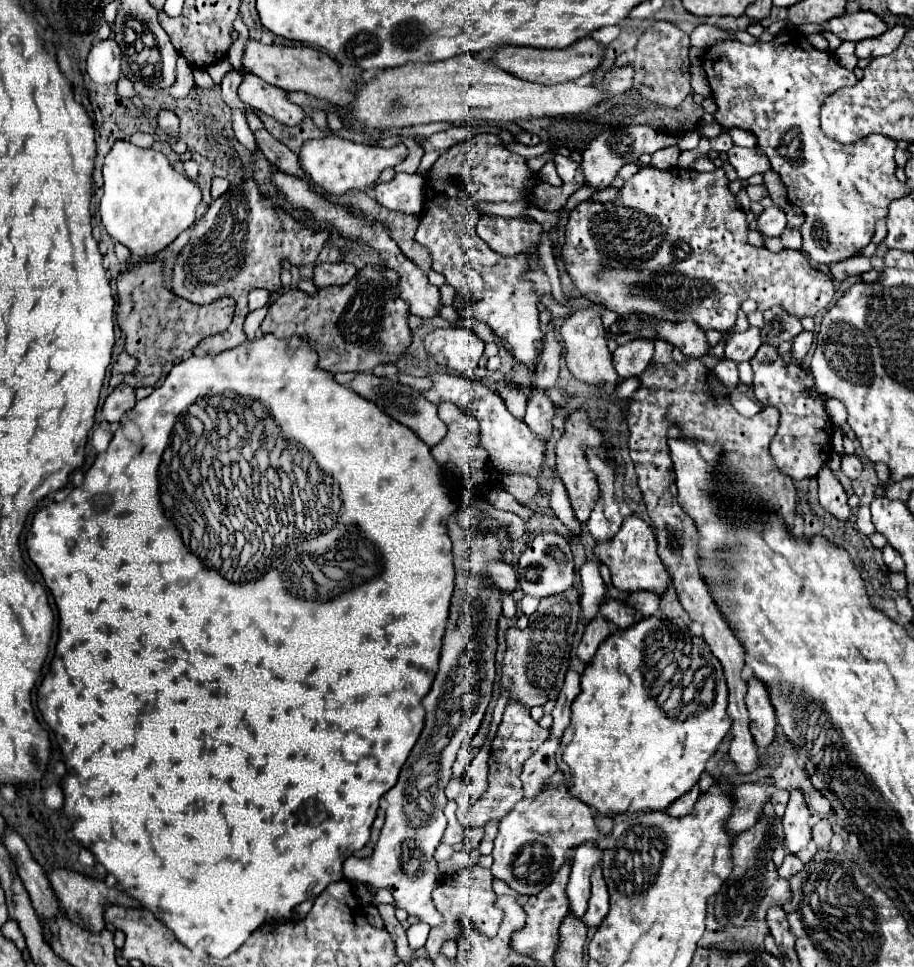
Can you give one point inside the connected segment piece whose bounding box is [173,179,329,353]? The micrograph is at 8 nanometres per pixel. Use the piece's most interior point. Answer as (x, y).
(239, 244)

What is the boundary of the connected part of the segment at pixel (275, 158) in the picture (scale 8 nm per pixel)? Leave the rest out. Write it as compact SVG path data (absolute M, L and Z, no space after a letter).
M249 109L249 111L245 113L245 117L247 117L247 123L249 123L249 127L251 127L253 135L255 135L257 147L259 147L259 149L263 151L263 155L271 161L271 165L277 167L277 169L281 169L281 171L285 171L285 173L293 173L293 175L305 179L307 175L301 173L299 163L297 163L297 155L295 155L293 151L289 151L285 145L277 143L277 139L273 139L273 137L265 131L265 127L263 127L261 119L257 117L257 113Z

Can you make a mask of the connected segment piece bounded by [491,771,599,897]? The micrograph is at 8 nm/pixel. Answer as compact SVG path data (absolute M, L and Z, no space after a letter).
M555 771L537 801L521 799L515 805L515 809L509 815L505 815L505 819L501 819L499 835L493 847L495 861L491 873L497 879L505 881L519 895L537 895L541 887L547 887L553 881L553 875L567 859L569 849L577 847L583 841L597 839L599 831L593 823L591 809L585 803L581 803L581 799L571 799L563 773Z

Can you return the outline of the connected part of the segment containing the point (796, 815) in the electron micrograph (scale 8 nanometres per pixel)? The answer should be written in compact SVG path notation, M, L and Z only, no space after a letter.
M795 789L791 791L787 811L783 815L783 827L785 827L785 845L791 853L799 853L807 847L811 841L811 811L805 803L805 791Z

